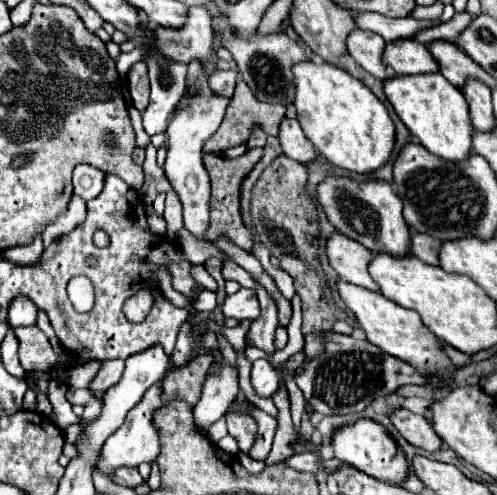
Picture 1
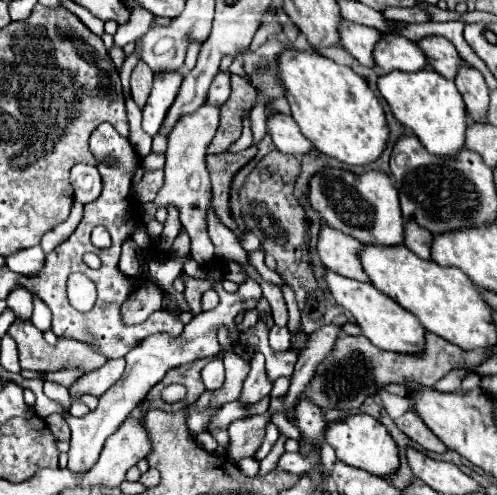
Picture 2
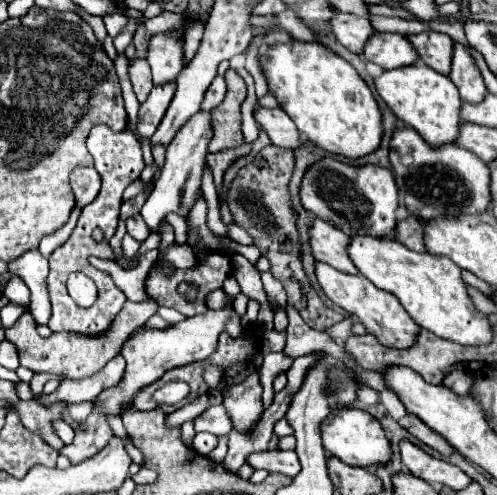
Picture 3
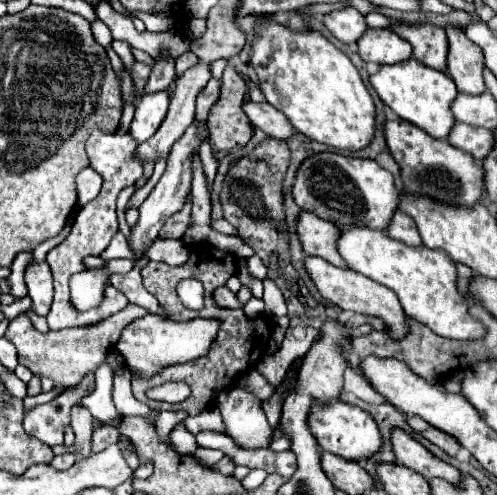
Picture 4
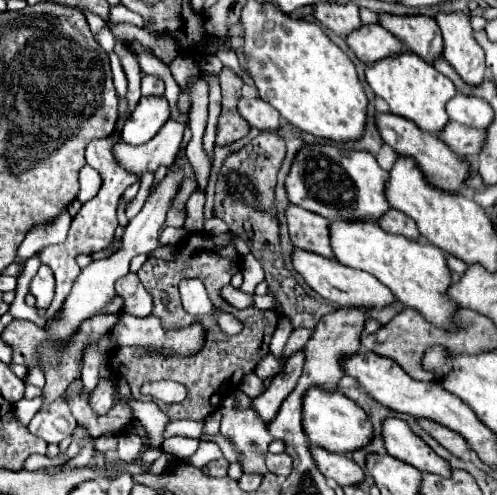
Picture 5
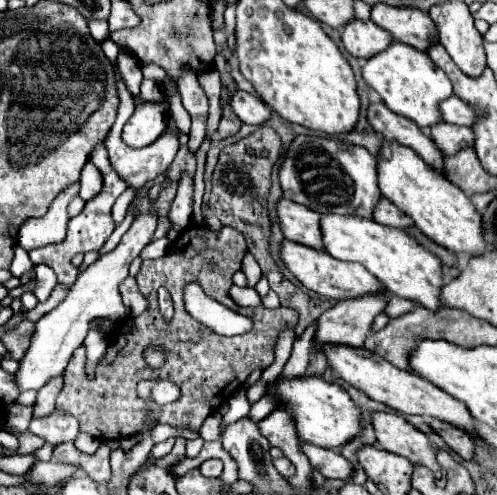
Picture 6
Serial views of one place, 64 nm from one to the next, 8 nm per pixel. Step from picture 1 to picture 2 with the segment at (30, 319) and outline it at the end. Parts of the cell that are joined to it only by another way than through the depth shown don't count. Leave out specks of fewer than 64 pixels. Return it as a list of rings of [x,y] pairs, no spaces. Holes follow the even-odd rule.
[[[16,288],[16,292],[10,292],[6,302],[8,302],[8,308],[16,314],[16,318],[24,320],[32,316],[32,294],[24,292],[24,288]]]

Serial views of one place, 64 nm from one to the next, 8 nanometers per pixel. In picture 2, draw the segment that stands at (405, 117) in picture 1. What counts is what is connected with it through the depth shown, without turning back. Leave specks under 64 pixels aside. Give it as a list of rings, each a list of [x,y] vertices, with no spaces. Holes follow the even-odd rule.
[[[424,68],[418,72],[392,70],[378,78],[378,90],[388,102],[396,120],[410,128],[428,152],[436,156],[452,156],[460,148],[464,148],[464,132],[468,126],[466,106],[452,80],[440,76],[432,68]]]

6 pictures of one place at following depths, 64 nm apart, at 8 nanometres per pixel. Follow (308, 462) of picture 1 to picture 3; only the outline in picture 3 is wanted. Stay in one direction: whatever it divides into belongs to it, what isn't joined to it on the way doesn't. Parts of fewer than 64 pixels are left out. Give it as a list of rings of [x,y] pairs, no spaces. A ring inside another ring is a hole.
[[[262,450],[262,452],[252,452],[252,456],[248,456],[246,464],[250,464],[252,468],[266,468],[268,472],[280,472],[286,474],[290,478],[294,478],[300,472],[300,462],[294,450],[282,452],[282,450]]]

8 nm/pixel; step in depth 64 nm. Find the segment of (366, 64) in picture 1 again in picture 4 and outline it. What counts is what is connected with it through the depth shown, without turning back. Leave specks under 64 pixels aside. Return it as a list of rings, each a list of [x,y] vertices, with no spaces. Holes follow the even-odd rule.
[[[356,8],[332,10],[322,16],[322,22],[344,44],[354,44],[366,30],[364,16]]]

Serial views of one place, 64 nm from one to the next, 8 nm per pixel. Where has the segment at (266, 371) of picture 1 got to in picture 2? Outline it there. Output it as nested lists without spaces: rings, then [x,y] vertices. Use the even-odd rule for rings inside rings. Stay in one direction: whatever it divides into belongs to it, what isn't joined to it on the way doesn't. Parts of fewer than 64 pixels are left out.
[[[262,354],[254,356],[250,364],[252,364],[252,370],[244,380],[244,386],[238,398],[240,404],[248,404],[248,406],[260,402],[272,390],[272,382],[266,378],[266,372],[264,372],[264,356]]]

